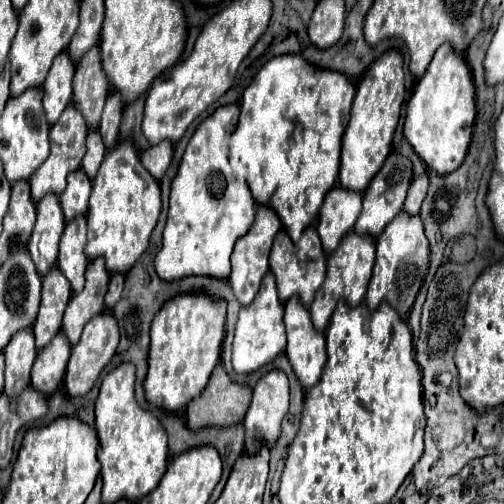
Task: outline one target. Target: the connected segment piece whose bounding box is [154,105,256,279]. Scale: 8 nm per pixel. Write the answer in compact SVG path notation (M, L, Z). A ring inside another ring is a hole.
M238 105L216 109L188 141L178 175L172 181L162 249L154 261L162 279L182 279L184 275L228 277L232 247L250 229L256 207L246 181L232 171L228 161L228 139L238 123L238 115Z

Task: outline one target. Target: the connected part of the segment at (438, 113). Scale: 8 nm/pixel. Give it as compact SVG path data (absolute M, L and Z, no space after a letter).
M444 43L424 77L418 81L408 105L404 121L404 139L412 149L426 161L426 165L438 175L448 175L456 171L468 151L472 139L472 127L476 121L476 91L472 83L472 73L466 59L456 53L448 43Z

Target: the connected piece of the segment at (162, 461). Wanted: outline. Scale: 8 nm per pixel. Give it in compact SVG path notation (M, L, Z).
M122 363L110 371L100 387L96 399L96 431L100 437L100 463L102 463L102 503L114 503L116 499L140 501L160 483L168 465L168 439L160 421L144 411L134 395L136 367Z

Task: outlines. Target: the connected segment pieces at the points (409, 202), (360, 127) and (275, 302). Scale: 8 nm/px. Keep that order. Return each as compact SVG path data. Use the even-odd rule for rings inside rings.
M422 173L418 177L412 179L410 183L410 189L408 189L408 197L406 197L406 203L404 203L404 211L408 211L410 215L416 215L420 211L420 205L428 193L428 173Z
M388 51L378 57L362 75L350 113L350 123L342 137L340 151L340 187L364 191L376 171L380 171L386 155L390 153L392 135L400 119L400 109L404 103L404 59L398 51Z
M268 271L262 279L260 291L256 299L240 309L236 335L234 335L234 351L232 351L232 365L236 373L252 373L262 365L270 363L276 355L280 355L286 347L286 331L284 331L284 305L278 299L276 279L272 271Z

